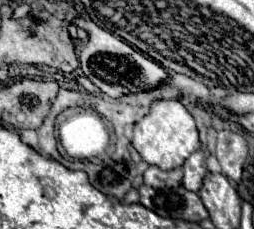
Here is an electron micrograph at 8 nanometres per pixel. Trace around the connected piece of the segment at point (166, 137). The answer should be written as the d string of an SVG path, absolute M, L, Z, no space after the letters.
M177 99L153 101L147 115L139 123L135 123L135 137L131 143L137 149L137 153L143 157L143 161L147 161L149 165L163 167L165 171L181 167L187 155L191 155L201 147L195 119Z

